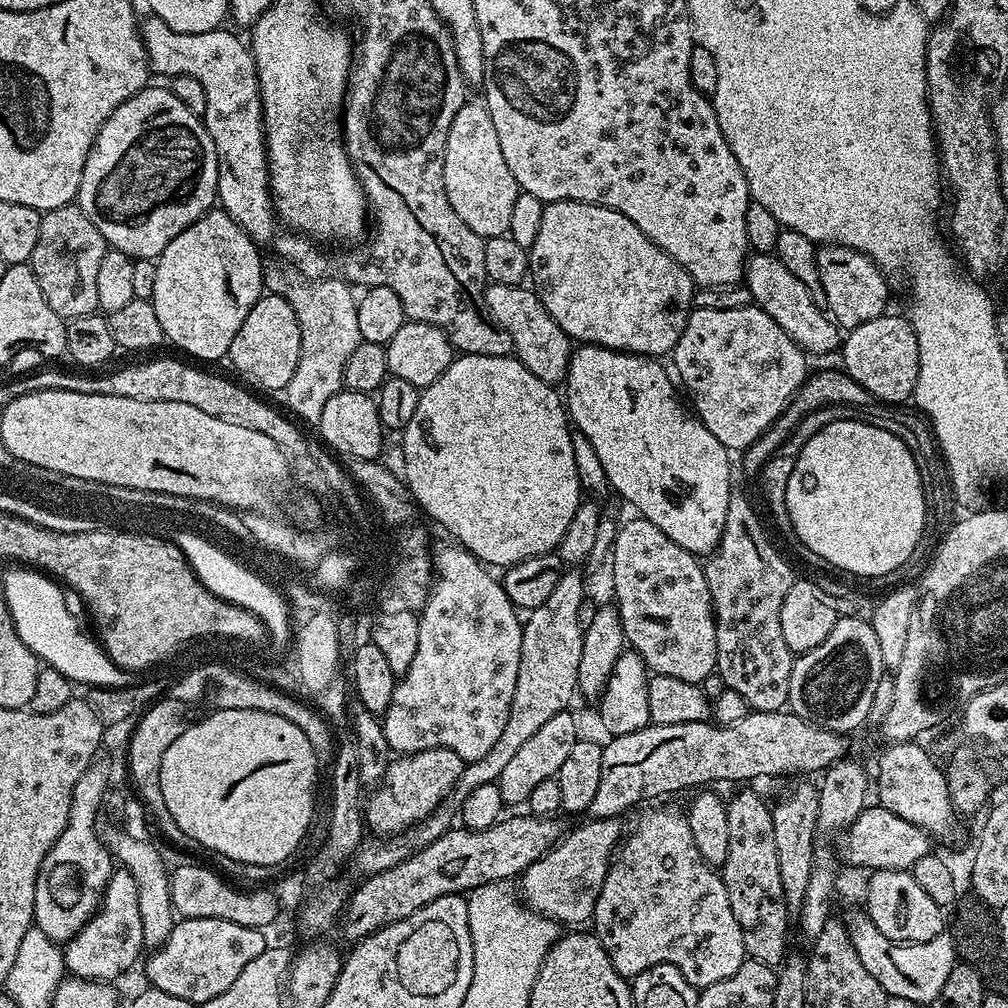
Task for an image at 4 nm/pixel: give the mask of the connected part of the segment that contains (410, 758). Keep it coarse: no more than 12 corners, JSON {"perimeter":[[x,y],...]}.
{"perimeter":[[449,748],[393,759],[369,802],[375,835],[444,803],[465,761]]}

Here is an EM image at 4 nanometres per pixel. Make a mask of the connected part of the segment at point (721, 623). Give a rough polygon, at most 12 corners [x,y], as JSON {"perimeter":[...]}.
{"perimeter":[[734,494],[704,577],[716,672],[753,711],[786,705],[794,579]]}

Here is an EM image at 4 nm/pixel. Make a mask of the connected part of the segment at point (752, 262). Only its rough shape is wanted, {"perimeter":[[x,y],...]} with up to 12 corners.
{"perimeter":[[774,254],[749,255],[743,283],[805,353],[841,347],[836,321]]}

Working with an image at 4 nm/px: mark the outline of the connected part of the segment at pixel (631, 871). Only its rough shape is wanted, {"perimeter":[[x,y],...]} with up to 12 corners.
{"perimeter":[[687,815],[637,818],[590,924],[620,976],[744,964]]}

